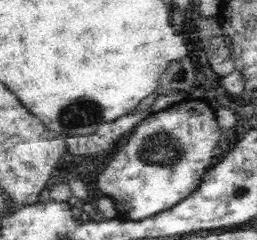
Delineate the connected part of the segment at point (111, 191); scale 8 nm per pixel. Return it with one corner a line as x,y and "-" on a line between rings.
186,98
153,112
133,128
123,148
97,176
99,191
114,200
116,217
121,220
143,220
173,208
201,184
207,168
213,165
213,148
222,134
215,110
205,98

